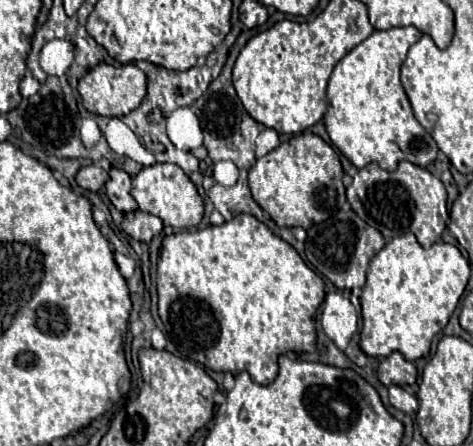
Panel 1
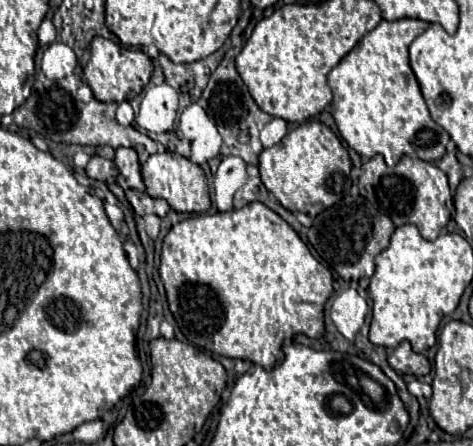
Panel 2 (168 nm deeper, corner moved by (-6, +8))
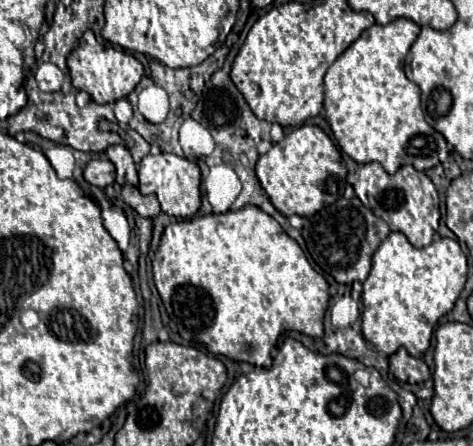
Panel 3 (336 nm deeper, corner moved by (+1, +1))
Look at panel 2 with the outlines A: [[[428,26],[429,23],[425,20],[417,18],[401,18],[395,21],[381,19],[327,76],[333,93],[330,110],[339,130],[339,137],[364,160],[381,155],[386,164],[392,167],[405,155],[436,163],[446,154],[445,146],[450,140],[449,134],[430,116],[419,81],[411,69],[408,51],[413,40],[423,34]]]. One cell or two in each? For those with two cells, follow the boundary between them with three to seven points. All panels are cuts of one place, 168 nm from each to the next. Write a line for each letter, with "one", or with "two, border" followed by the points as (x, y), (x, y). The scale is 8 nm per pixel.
A: one

